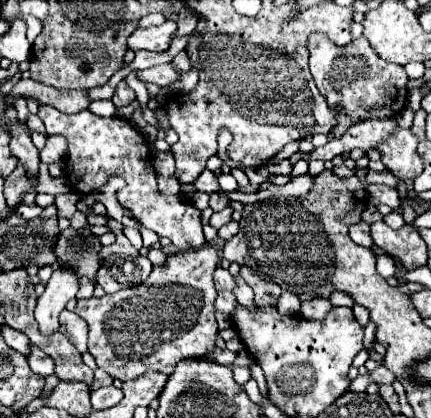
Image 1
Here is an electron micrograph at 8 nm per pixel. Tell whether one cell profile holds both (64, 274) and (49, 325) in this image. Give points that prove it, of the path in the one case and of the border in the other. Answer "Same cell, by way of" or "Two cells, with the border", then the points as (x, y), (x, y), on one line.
Same cell, by way of (44, 319)

